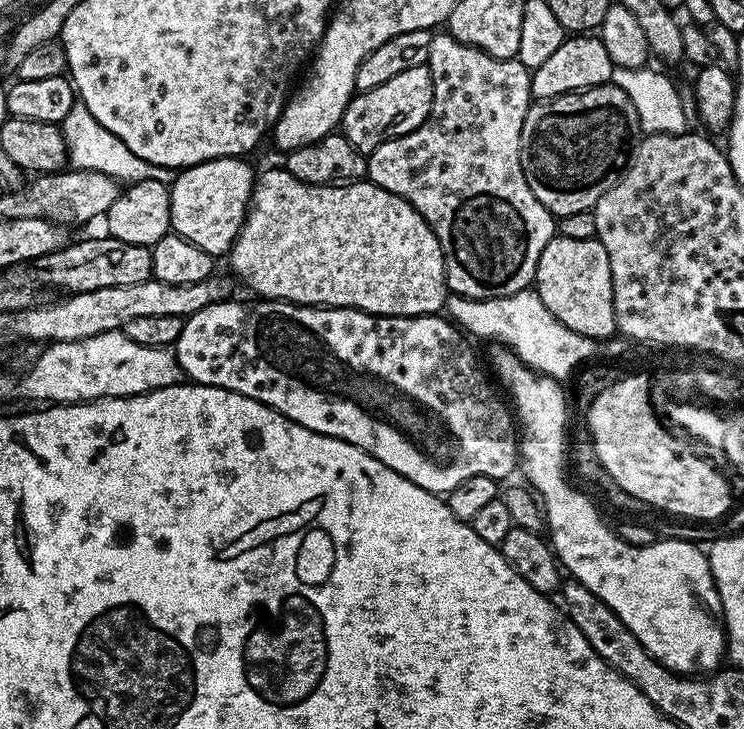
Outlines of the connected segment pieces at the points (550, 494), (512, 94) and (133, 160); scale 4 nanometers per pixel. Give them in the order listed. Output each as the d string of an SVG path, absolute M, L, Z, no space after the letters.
M503 346L493 349L491 371L494 376L496 371L495 379L498 384L500 379L501 384L499 387L512 395L510 404L518 425L518 464L522 472L524 468L524 476L529 480L527 483L542 497L546 532L557 561L571 579L602 598L602 602L606 602L606 606L622 618L630 634L634 634L634 638L638 638L638 642L642 642L646 651L662 666L681 674L711 674L717 671L726 660L724 609L720 607L720 595L705 549L695 548L688 540L664 538L657 538L650 546L634 546L613 529L611 532L604 525L599 510L592 505L591 498L568 485L568 476L564 473L564 427L568 424L568 408L564 405L561 385L551 376L542 376L523 364L510 349Z
M447 34L433 35L427 66L432 75L434 98L426 122L422 122L422 126L418 126L418 130L382 142L382 146L378 146L373 152L367 153L367 179L371 183L377 184L382 190L390 190L390 194L398 194L398 198L410 202L410 206L414 206L414 210L418 210L418 214L422 214L422 218L430 226L430 230L434 230L434 234L442 246L449 293L465 296L471 300L489 300L490 298L502 298L510 294L518 294L535 281L538 258L542 258L542 250L546 250L546 246L552 241L552 237L558 228L552 213L546 210L546 206L542 206L542 202L538 202L538 198L534 198L534 190L530 190L522 170L522 158L520 157L522 122L526 118L528 109L534 103L531 71L518 58L499 60L482 50L458 42L453 36Z
M82 103L75 104L70 110L70 114L66 114L62 131L64 144L68 147L68 160L71 167L101 172L107 176L113 176L125 185L139 180L157 180L171 185L174 179L173 169L163 168L138 158L138 154L134 154L134 150L130 150L130 146L126 146L126 142L122 142L117 136L110 134L110 130L106 130L106 126L102 126L102 122L98 122L98 118L94 118L94 114L90 114L90 110L86 110L86 106Z

